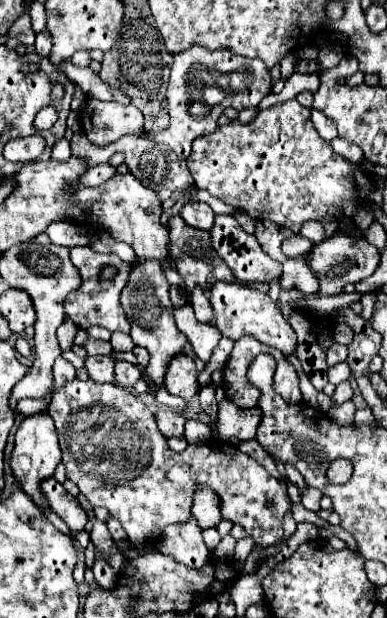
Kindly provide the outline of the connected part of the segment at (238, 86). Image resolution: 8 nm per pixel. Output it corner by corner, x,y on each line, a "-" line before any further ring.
190,48
174,56
170,84
166,92
170,110
168,128
156,134
143,131
141,136
164,142
178,156
188,158
192,142
198,136
212,134
218,126
218,118
224,114
226,108
234,108
238,112
244,108
254,108
266,94
270,94
270,88
270,72
262,64
262,60
244,60
244,56
234,56
232,52
210,52
204,48

